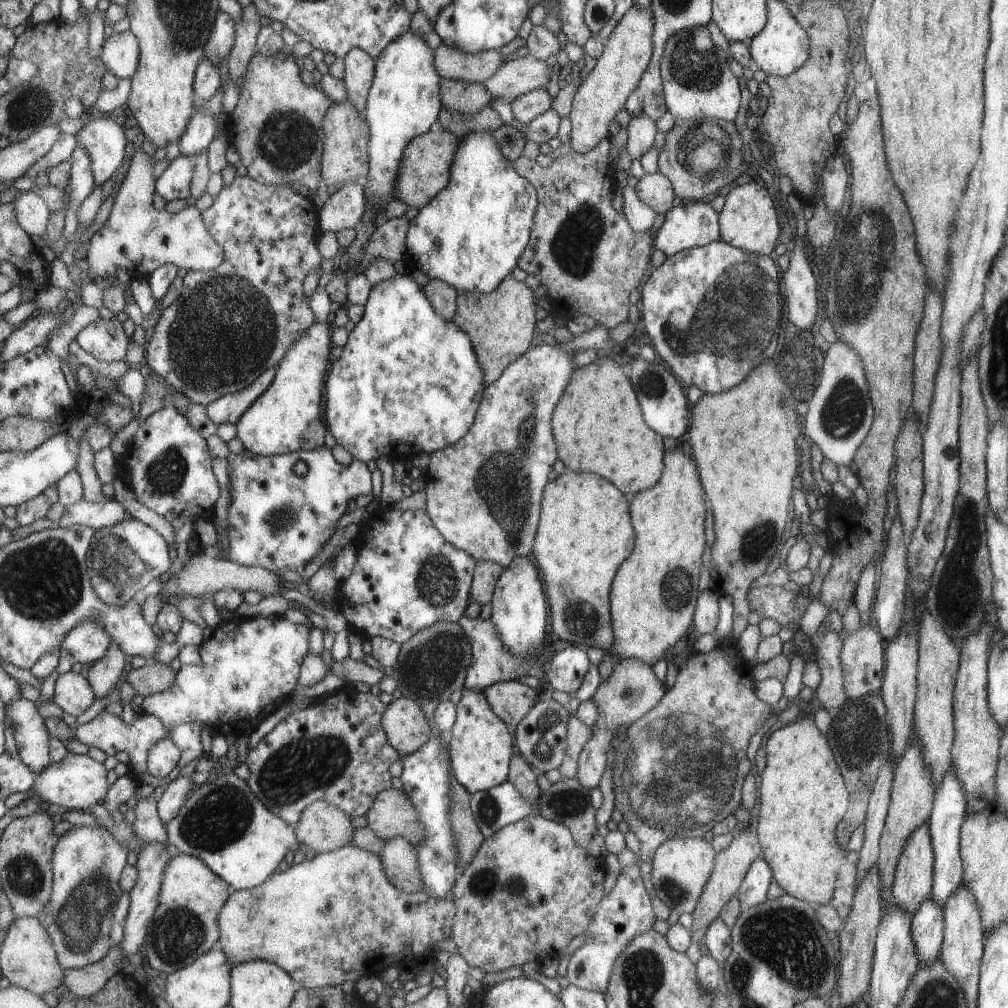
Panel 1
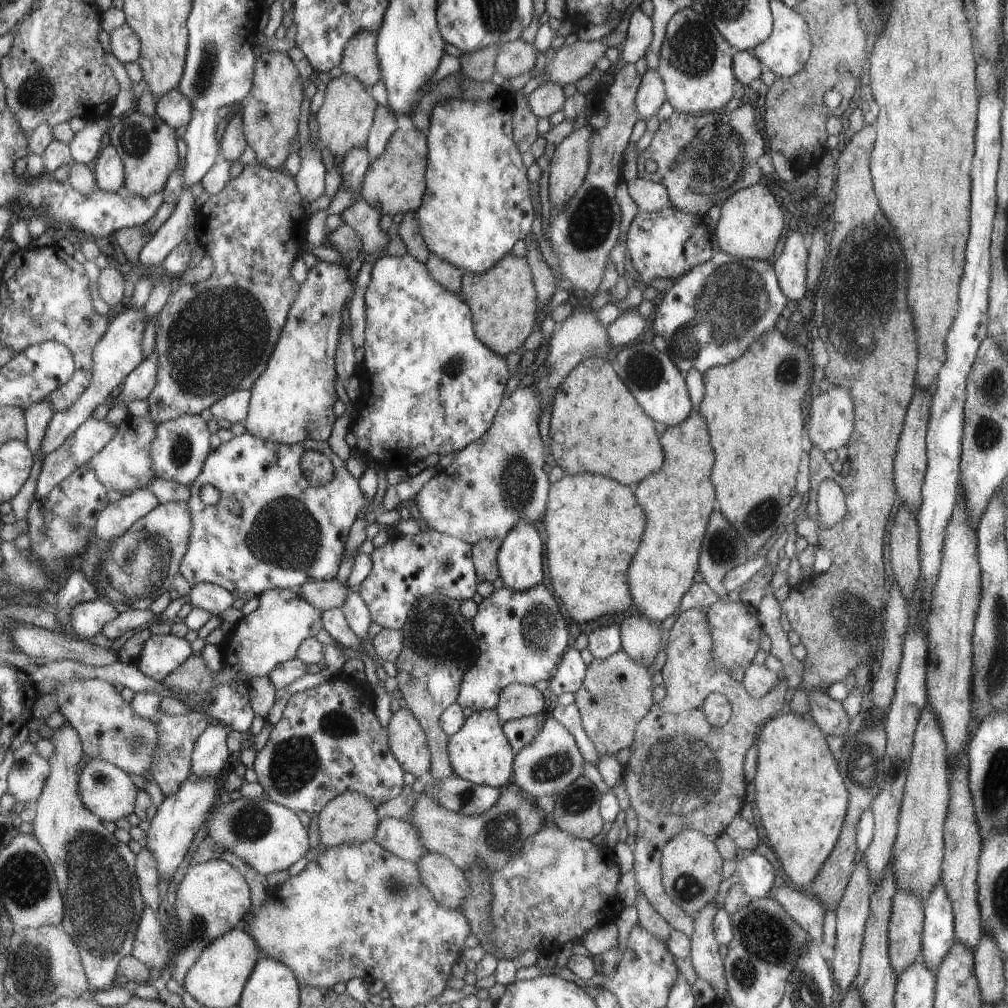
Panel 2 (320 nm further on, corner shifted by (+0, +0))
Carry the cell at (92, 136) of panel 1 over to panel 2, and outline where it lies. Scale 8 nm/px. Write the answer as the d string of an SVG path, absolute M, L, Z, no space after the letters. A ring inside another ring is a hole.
M111 142L101 151L94 166L97 189L115 193L126 184L126 170L123 159Z

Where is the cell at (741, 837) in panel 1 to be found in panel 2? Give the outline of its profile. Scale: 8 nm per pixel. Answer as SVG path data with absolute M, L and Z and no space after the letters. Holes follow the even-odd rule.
M713 902L693 914L694 932L690 936L689 958L697 978L703 978L714 990L718 1001L727 994L727 982L724 977L724 963L717 953L719 943L716 941L712 927L712 918L716 910Z

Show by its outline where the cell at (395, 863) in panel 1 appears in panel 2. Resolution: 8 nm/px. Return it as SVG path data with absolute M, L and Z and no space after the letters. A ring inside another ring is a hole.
M425 853L416 860L422 883L442 907L459 909L462 899L470 893L469 882L463 871L448 858L437 853Z

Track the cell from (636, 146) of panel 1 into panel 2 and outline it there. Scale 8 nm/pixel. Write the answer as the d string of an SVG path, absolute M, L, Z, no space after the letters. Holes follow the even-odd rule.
M653 67L647 68L641 77L640 88L636 94L636 105L641 119L645 122L665 101L664 84L658 70Z

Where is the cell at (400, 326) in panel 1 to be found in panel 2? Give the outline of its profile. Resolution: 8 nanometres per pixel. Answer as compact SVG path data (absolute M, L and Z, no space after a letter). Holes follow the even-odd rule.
M405 253L400 257L392 257L387 254L380 256L373 264L370 272L370 279L364 292L364 341L362 344L364 358L358 365L357 377L360 387L360 394L355 407L356 416L350 422L348 430L353 432L357 441L354 448L360 454L365 455L367 462L377 464L379 468L385 470L390 467L407 469L411 464L416 463L428 454L438 454L439 457L457 453L467 445L471 444L481 437L491 426L497 410L497 404L501 402L503 386L510 378L510 372L507 371L505 360L495 356L488 346L480 341L475 335L472 326L472 311L459 295L453 294L444 286L436 281L430 274L424 263L414 259L411 255Z

